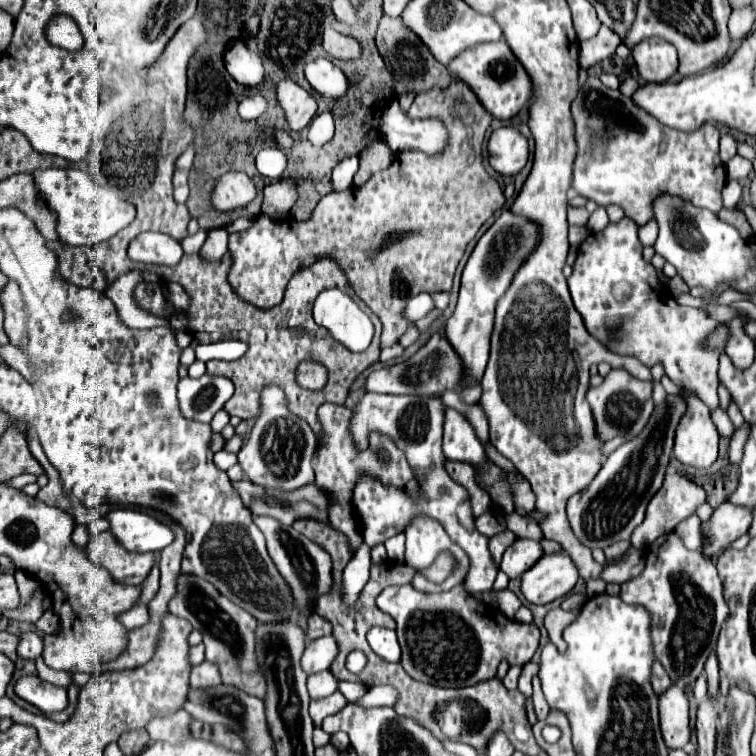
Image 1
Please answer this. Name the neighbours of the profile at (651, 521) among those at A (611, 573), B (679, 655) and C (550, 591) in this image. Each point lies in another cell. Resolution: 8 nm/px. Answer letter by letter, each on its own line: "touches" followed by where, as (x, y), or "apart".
A: touches (637, 548)
B: touches (657, 538)
C: apart

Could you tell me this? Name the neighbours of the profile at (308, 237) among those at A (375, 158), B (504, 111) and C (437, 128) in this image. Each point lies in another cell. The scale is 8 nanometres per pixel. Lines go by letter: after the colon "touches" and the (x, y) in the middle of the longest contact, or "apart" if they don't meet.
A: touches (375, 172)
B: touches (476, 96)
C: touches (421, 150)

